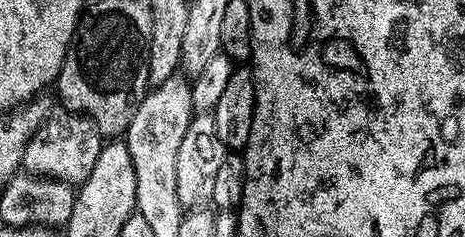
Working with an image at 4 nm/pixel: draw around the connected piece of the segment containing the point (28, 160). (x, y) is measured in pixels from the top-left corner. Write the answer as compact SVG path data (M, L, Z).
M54 111L31 135L27 151L23 151L21 168L32 177L50 177L79 187L87 175L91 175L91 167L95 167L95 159L99 159L102 144L102 135L90 117L83 113Z

